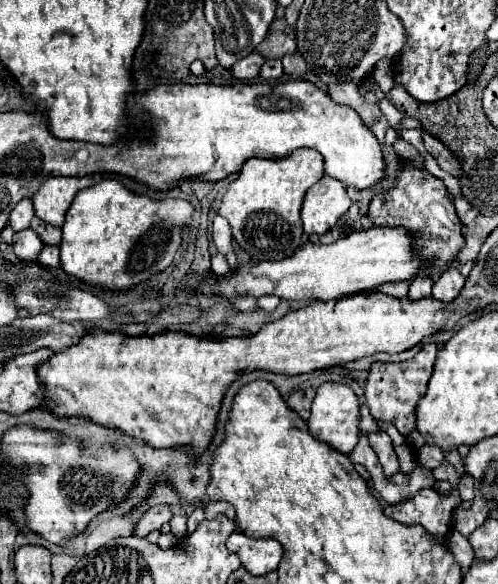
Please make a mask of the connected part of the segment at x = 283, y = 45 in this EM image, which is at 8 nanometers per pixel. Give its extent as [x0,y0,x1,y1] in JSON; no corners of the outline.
[261,19,297,59]

